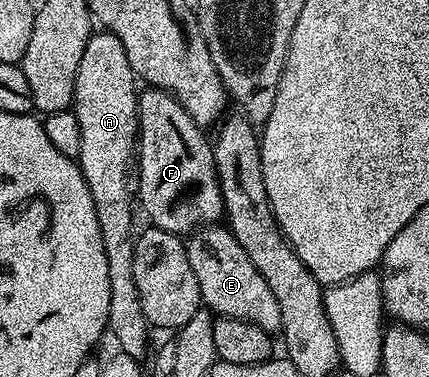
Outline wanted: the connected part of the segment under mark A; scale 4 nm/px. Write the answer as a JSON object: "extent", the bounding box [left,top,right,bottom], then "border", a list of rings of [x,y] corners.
{"extent":[71,29,151,361],"border":[[[108,29],[98,30],[89,36],[87,49],[83,49],[83,61],[79,61],[79,73],[75,77],[75,93],[71,109],[83,133],[83,149],[79,166],[91,189],[91,201],[95,201],[95,217],[99,217],[99,229],[103,233],[103,249],[107,253],[107,273],[111,281],[111,309],[107,331],[110,336],[113,334],[114,341],[121,346],[118,347],[120,354],[141,361],[149,351],[151,325],[143,313],[143,305],[139,301],[139,288],[135,286],[133,276],[135,191],[131,186],[131,175],[129,179],[129,170],[132,167],[134,170],[135,152],[139,147],[139,83],[127,61],[123,41],[119,41],[119,37],[115,37]]]}

